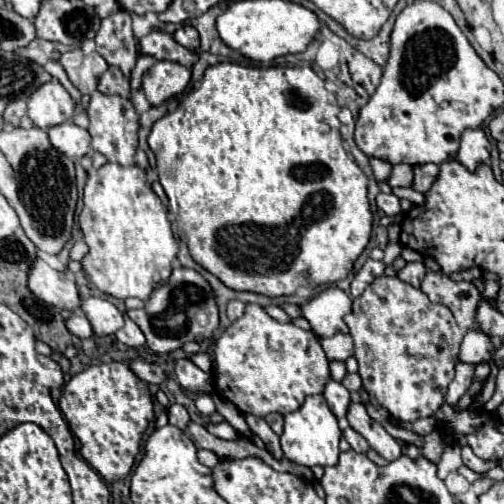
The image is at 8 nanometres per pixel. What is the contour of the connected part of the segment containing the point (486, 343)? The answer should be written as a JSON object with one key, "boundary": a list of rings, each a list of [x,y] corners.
{"boundary":[[[471,328],[461,342],[461,352],[459,358],[465,358],[465,362],[479,364],[483,360],[489,362],[489,358],[495,354],[495,344],[493,340],[479,328]]]}

